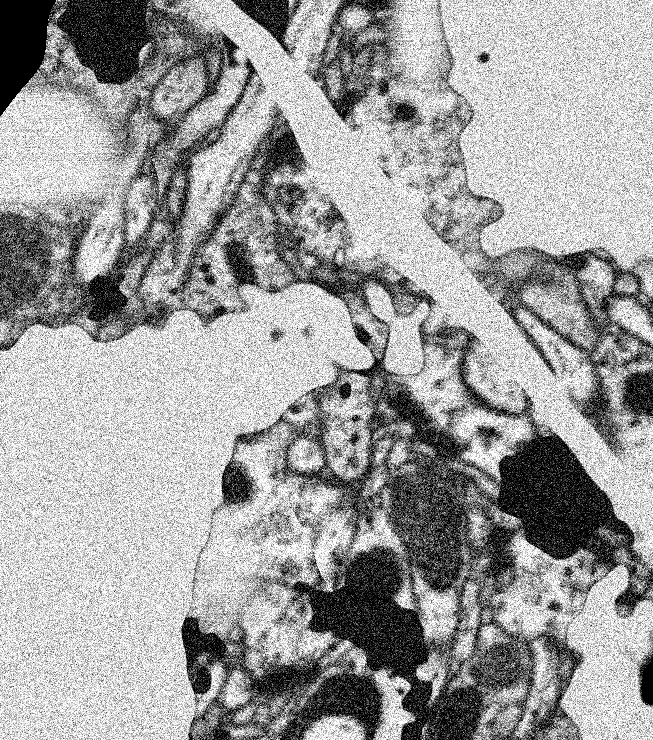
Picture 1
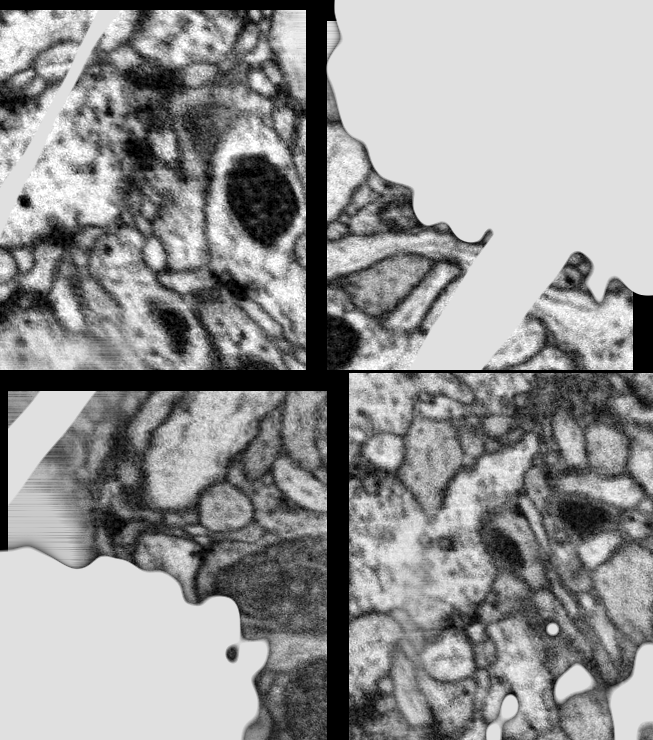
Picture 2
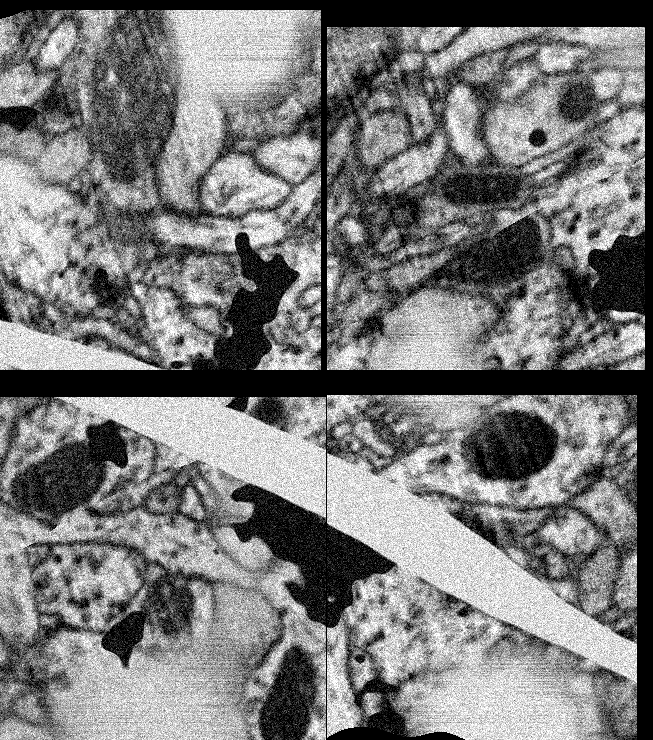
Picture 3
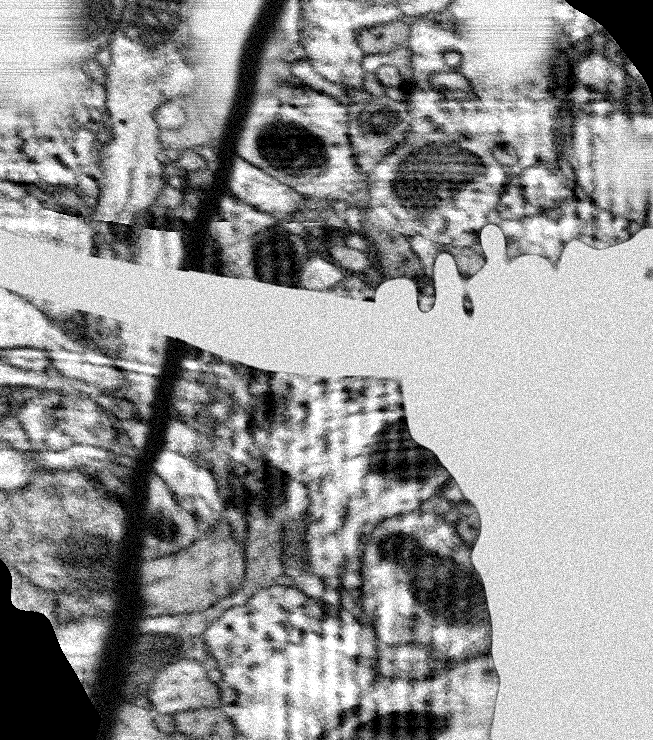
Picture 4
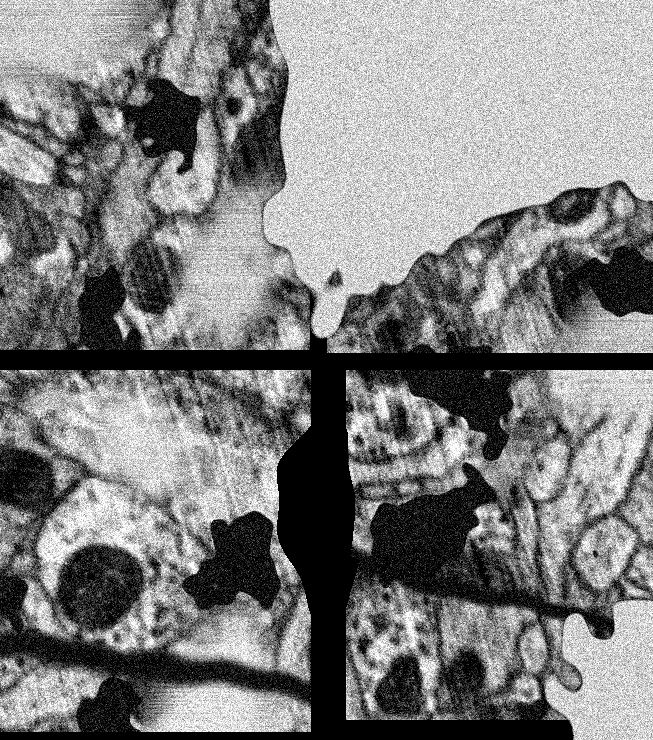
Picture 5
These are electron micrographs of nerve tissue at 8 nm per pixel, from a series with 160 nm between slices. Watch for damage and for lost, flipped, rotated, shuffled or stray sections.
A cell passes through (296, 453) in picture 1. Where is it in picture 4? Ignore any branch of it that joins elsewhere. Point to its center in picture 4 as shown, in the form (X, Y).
(318, 274)

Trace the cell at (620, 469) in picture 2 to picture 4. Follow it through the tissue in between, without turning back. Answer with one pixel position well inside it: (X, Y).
(81, 419)

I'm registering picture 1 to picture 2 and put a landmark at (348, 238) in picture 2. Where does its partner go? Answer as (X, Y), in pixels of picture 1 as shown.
(616, 286)

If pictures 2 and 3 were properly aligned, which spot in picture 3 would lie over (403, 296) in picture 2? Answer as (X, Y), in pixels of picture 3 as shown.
(252, 605)

